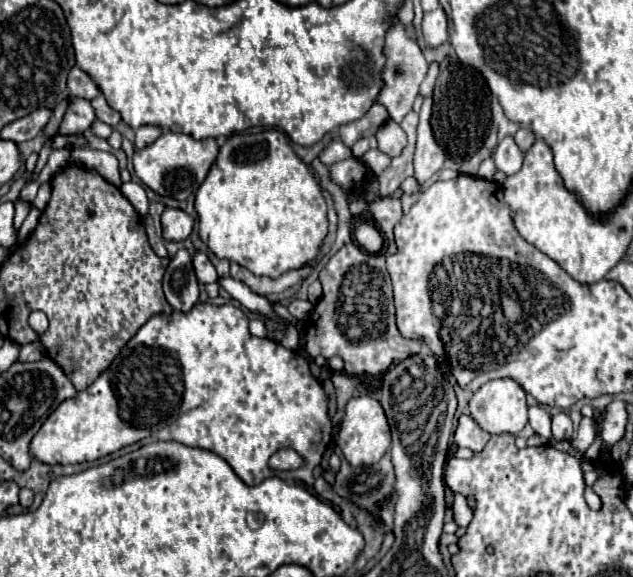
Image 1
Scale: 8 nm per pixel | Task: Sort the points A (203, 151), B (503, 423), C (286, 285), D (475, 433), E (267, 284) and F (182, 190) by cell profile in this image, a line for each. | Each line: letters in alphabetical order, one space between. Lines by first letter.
A F
B
C E
D

